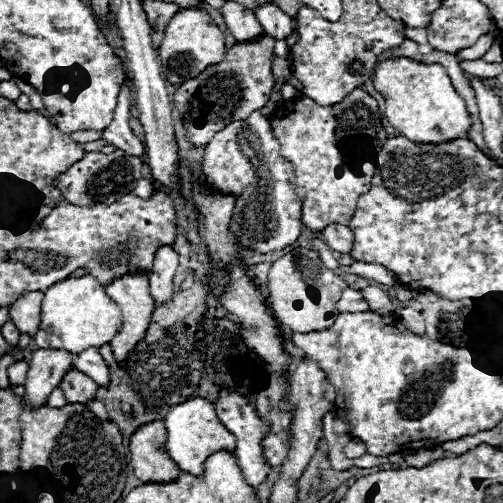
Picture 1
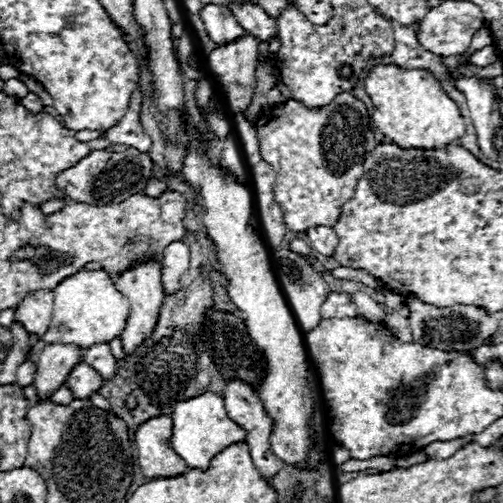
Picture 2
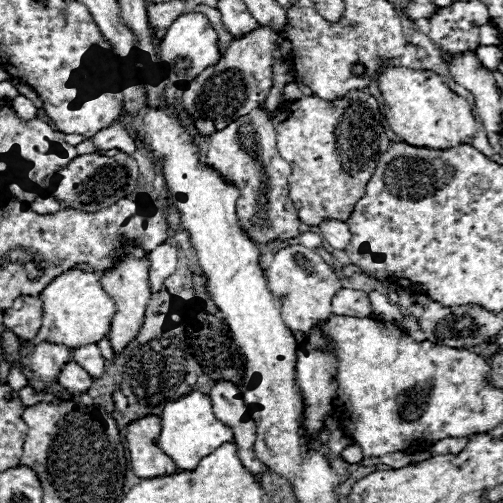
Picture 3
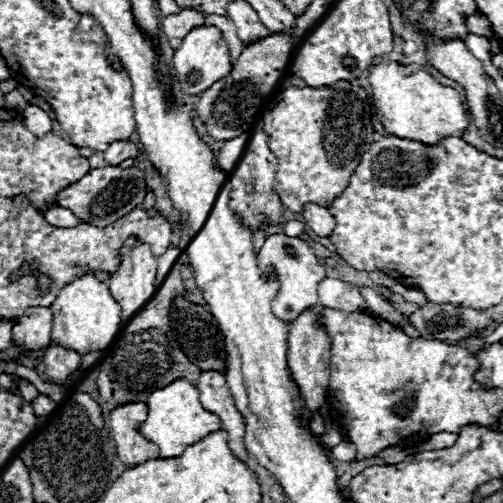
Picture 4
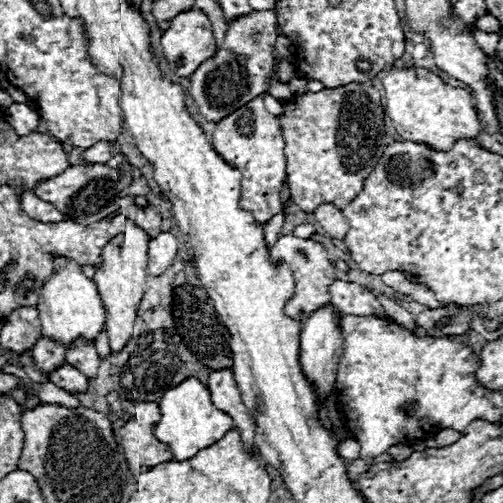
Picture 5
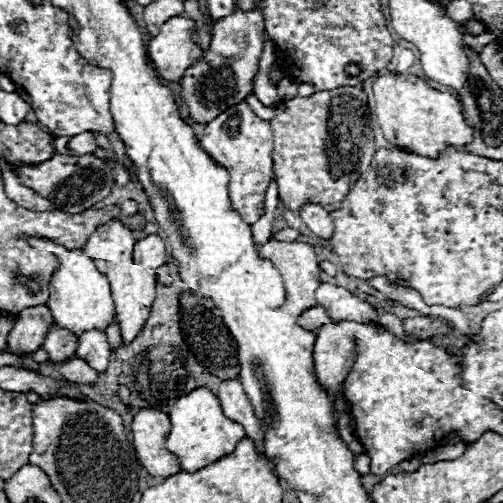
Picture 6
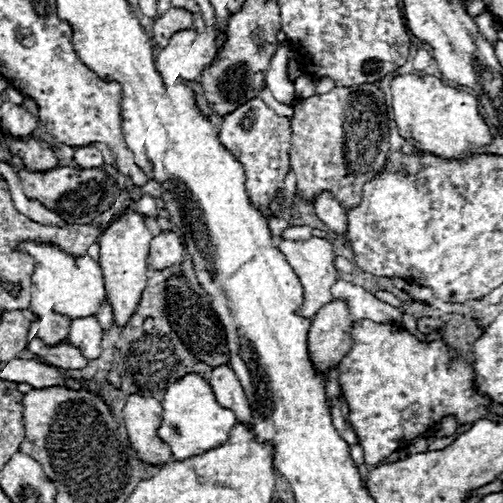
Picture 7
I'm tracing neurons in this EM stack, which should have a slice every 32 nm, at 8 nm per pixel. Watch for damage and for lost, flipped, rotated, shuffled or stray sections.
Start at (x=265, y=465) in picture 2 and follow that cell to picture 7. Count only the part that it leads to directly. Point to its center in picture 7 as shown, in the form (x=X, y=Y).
(x=230, y=394)

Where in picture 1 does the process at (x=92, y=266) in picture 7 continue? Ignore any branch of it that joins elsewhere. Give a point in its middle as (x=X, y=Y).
(x=77, y=315)

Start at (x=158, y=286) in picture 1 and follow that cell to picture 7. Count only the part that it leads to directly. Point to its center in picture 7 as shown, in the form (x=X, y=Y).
(x=168, y=250)

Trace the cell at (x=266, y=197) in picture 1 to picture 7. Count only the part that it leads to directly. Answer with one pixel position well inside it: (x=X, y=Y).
(x=262, y=140)

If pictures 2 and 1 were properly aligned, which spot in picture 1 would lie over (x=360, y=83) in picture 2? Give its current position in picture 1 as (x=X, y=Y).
(x=371, y=80)

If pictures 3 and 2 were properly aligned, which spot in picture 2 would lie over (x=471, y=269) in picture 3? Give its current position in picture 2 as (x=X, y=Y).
(x=460, y=272)

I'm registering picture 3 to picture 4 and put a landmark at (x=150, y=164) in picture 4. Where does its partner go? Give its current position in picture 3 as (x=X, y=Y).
(x=139, y=155)

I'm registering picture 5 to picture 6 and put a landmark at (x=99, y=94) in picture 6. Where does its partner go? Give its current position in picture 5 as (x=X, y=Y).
(x=111, y=106)

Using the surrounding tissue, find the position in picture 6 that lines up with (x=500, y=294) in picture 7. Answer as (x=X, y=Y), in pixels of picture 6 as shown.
(x=483, y=297)

